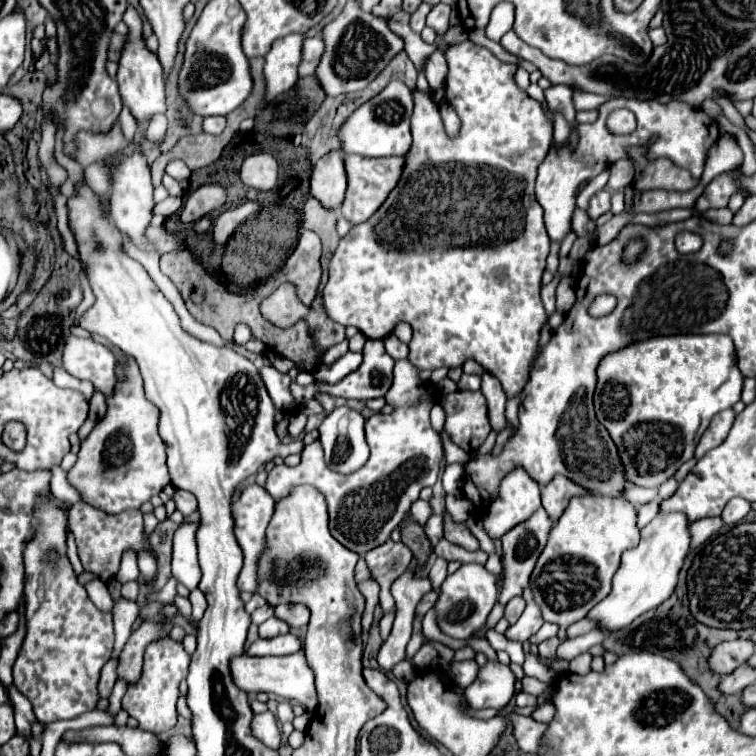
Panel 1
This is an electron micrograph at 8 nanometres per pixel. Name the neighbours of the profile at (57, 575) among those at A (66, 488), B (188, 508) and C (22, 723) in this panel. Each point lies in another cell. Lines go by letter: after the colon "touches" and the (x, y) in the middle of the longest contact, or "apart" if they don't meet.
A: touches (56, 498)
B: apart
C: touches (27, 700)

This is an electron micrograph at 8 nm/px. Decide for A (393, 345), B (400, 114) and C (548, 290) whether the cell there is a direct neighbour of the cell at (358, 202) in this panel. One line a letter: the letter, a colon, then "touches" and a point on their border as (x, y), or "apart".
A: apart
B: touches (374, 157)
C: apart

